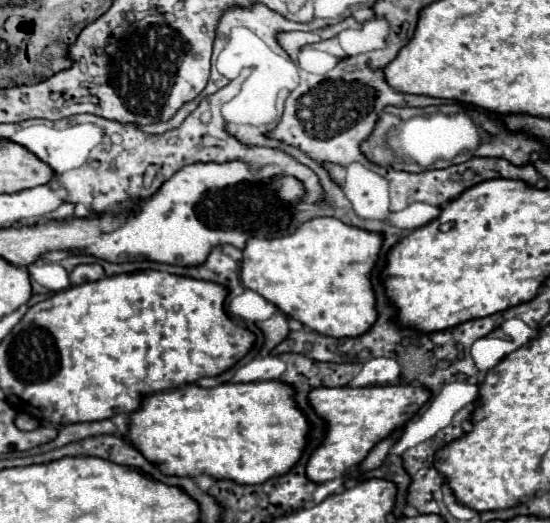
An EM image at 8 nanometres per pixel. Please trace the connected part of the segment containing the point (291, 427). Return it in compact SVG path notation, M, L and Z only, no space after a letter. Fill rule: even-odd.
M263 380L263 382L247 382L247 384L229 382L229 384L215 386L215 388L201 388L197 384L187 384L183 388L177 388L177 390L147 396L145 402L141 404L141 410L131 414L131 428L129 428L129 434L125 438L129 438L129 442L133 442L145 454L145 458L149 458L149 462L157 464L163 474L177 474L177 476L191 476L191 478L195 478L199 474L209 474L213 478L229 478L229 480L241 482L241 484L261 484L261 482L267 482L269 478L277 478L277 476L287 474L301 460L305 446L309 442L309 432L311 432L311 422L299 410L299 406L295 402L293 386L289 386L287 382L281 382L281 380Z

